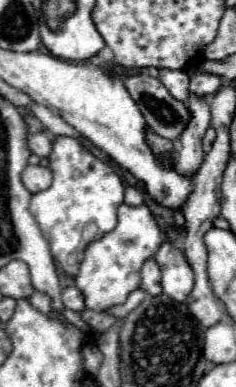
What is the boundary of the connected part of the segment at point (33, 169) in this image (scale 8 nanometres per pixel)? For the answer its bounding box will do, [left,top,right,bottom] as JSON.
[22,166,52,194]

